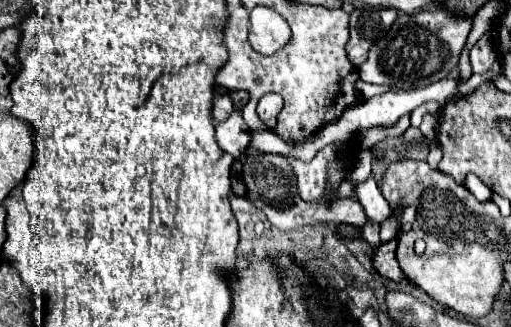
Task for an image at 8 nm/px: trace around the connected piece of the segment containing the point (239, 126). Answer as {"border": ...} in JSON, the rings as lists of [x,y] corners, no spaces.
{"border":[[[233,111],[233,115],[215,125],[215,133],[217,133],[217,143],[223,151],[231,153],[233,157],[239,157],[245,153],[249,141],[251,141],[251,129],[245,131],[245,121],[241,117],[239,111]]]}

